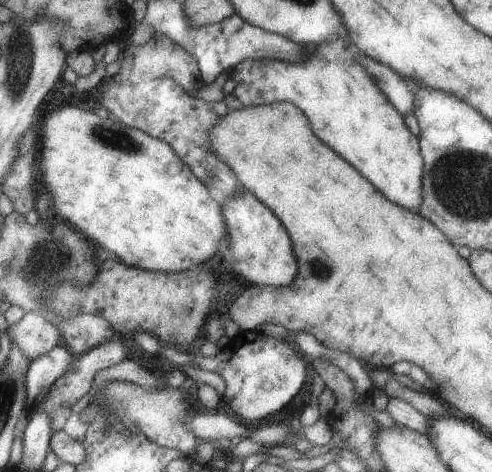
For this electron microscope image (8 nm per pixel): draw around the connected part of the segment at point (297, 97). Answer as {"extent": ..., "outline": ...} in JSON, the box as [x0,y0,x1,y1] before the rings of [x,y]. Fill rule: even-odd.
{"extent":[229,39,424,212],"outline":[[[344,39],[302,46],[308,50],[308,56],[296,62],[250,59],[230,67],[229,76],[236,82],[232,95],[238,98],[244,107],[257,107],[282,101],[294,104],[306,114],[314,134],[324,144],[338,152],[344,160],[348,160],[362,176],[366,176],[388,200],[419,212],[424,168],[419,137],[406,126],[405,116],[396,110],[384,91],[360,64],[361,52],[354,44],[349,45]]]}

